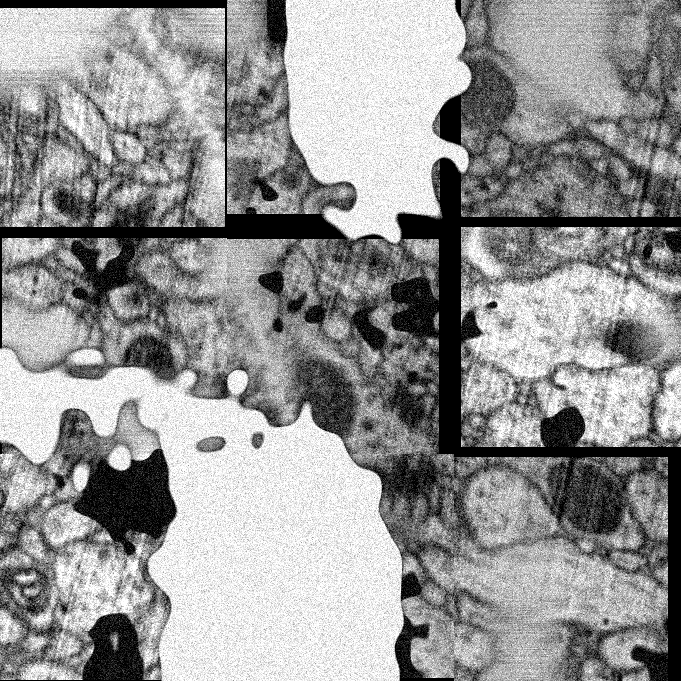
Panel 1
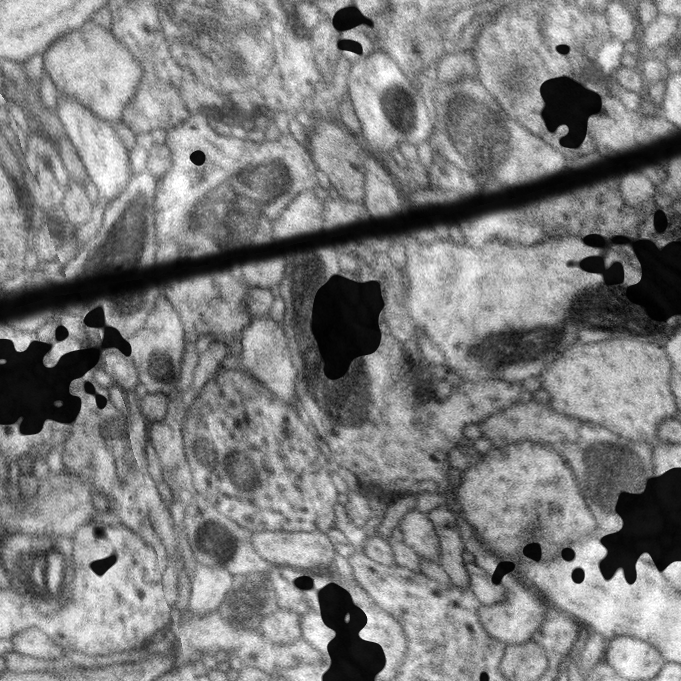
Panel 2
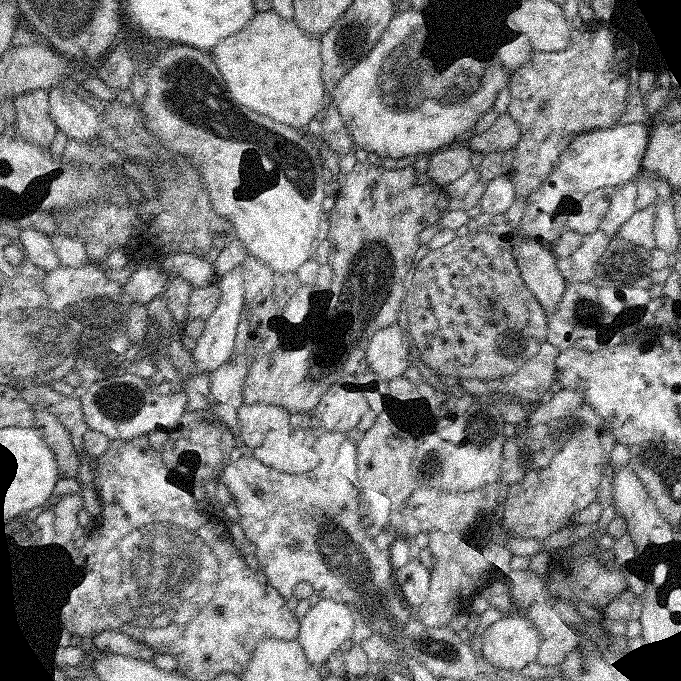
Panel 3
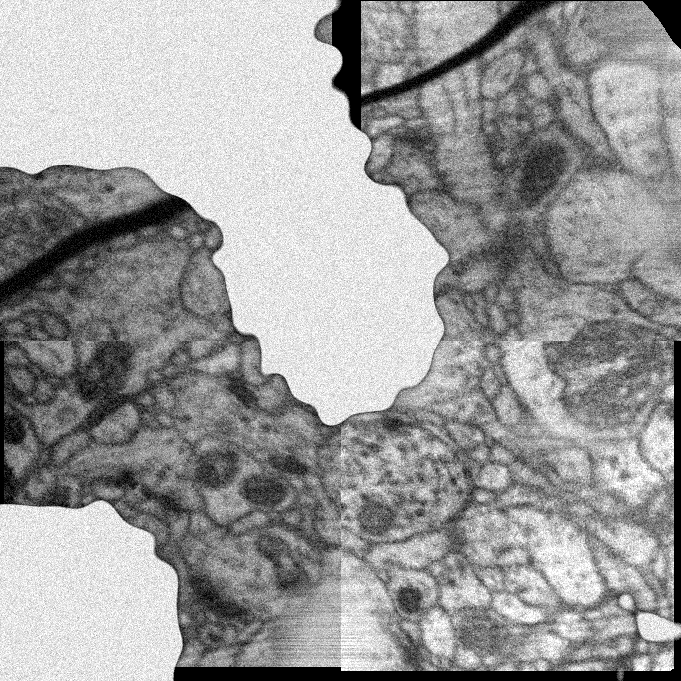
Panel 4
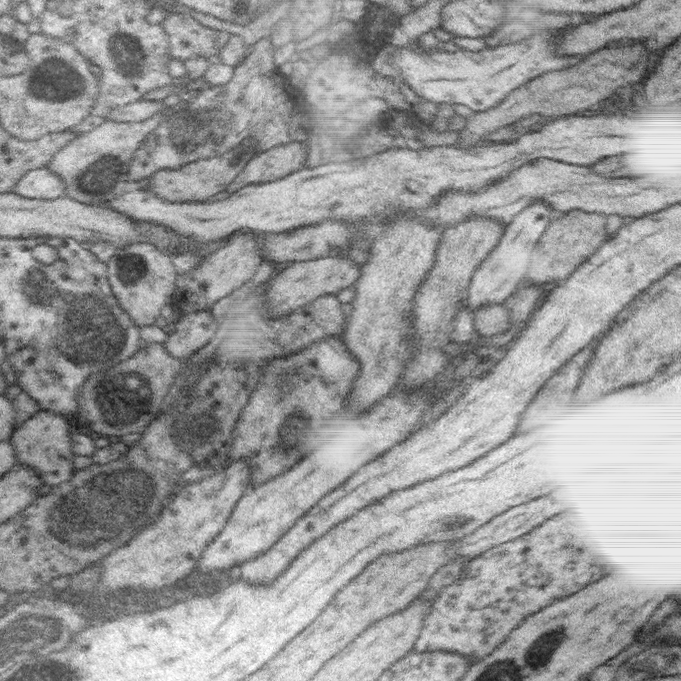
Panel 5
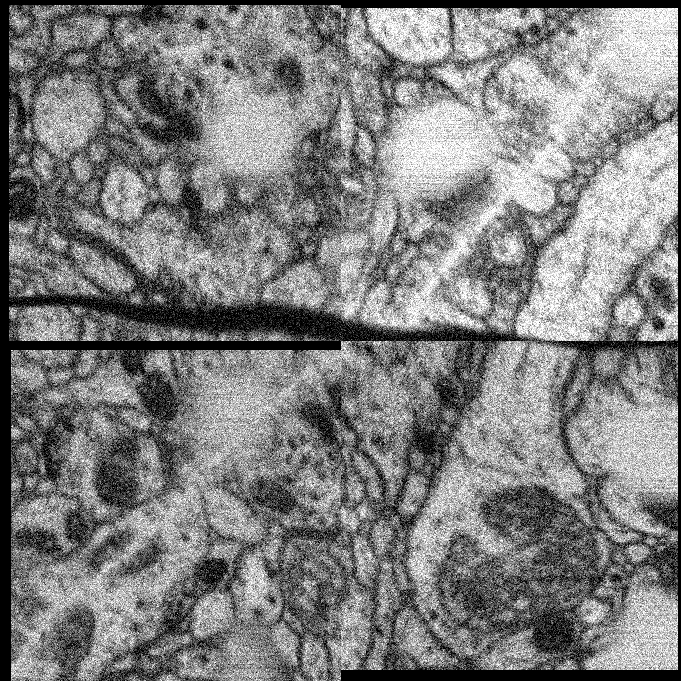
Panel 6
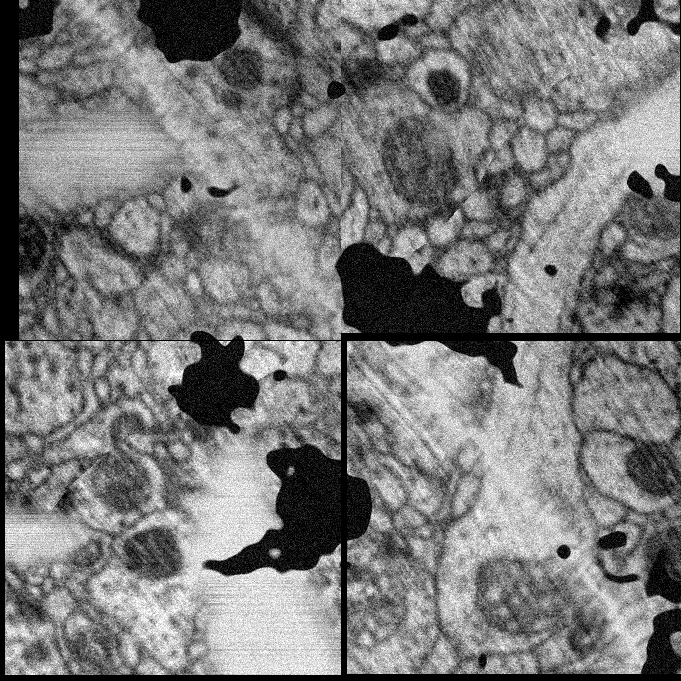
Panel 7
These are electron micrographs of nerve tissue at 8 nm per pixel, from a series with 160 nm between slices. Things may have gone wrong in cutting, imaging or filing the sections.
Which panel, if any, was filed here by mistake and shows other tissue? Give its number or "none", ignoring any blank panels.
5

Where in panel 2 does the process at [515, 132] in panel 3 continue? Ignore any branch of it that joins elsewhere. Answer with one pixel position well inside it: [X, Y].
[443, 518]

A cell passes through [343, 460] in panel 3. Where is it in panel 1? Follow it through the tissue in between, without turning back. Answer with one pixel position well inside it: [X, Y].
[190, 256]

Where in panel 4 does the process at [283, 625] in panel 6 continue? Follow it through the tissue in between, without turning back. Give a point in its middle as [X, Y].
[511, 606]

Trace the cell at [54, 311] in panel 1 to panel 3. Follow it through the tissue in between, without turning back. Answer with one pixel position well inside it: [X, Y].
[512, 642]

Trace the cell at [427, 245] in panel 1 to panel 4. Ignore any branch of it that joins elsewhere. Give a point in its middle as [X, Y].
[380, 150]

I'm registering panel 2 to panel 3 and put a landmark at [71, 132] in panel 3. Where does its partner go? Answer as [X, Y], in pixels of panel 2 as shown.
[621, 189]

